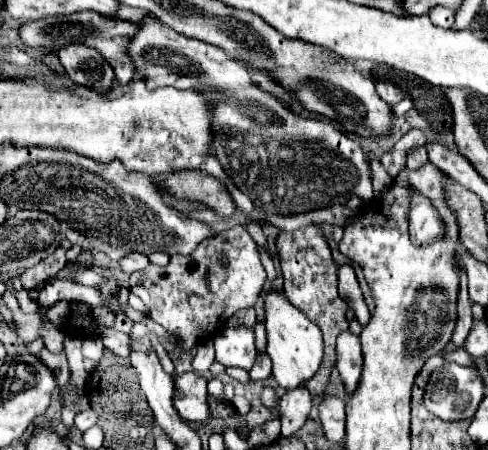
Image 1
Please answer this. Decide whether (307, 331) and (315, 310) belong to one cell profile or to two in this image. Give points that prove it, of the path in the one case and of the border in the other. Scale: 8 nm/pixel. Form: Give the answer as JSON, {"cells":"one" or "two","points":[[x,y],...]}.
{"cells":"two","points":[[284,292],[287,299],[294,306],[300,308],[318,328],[321,328],[323,334],[322,363],[314,376],[305,381],[303,387]]}

